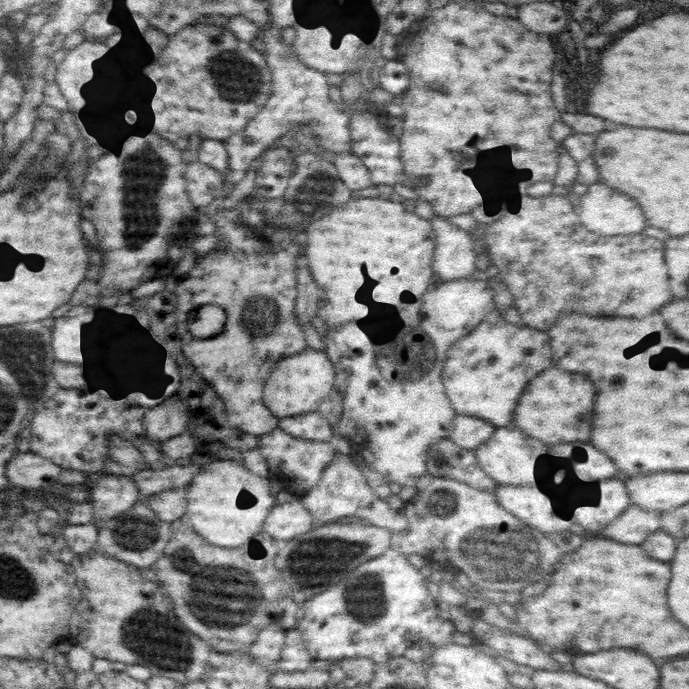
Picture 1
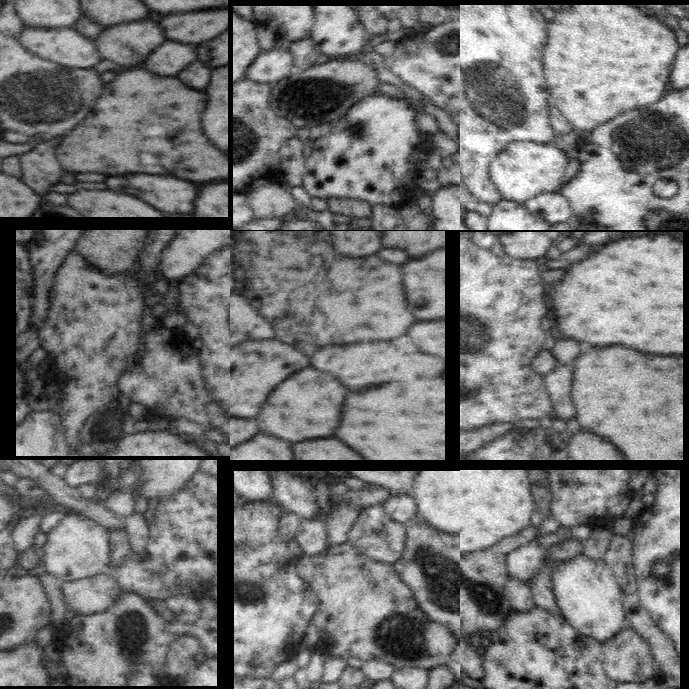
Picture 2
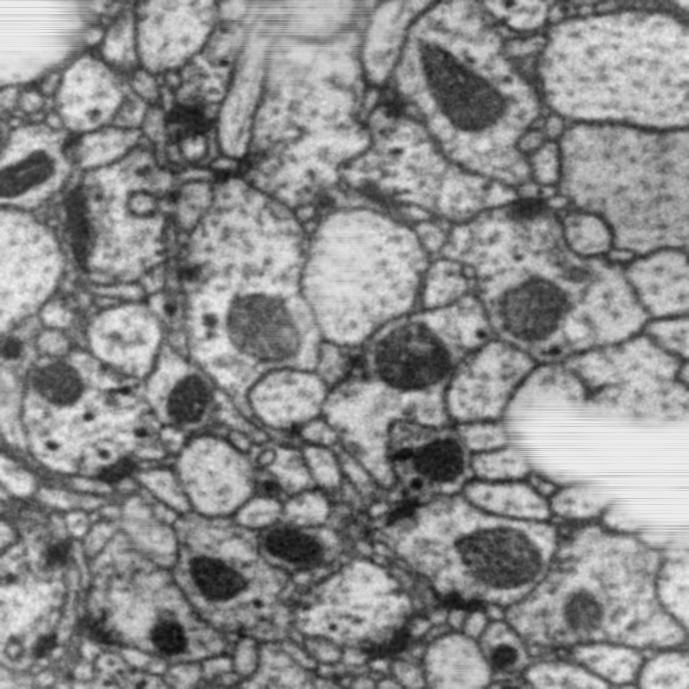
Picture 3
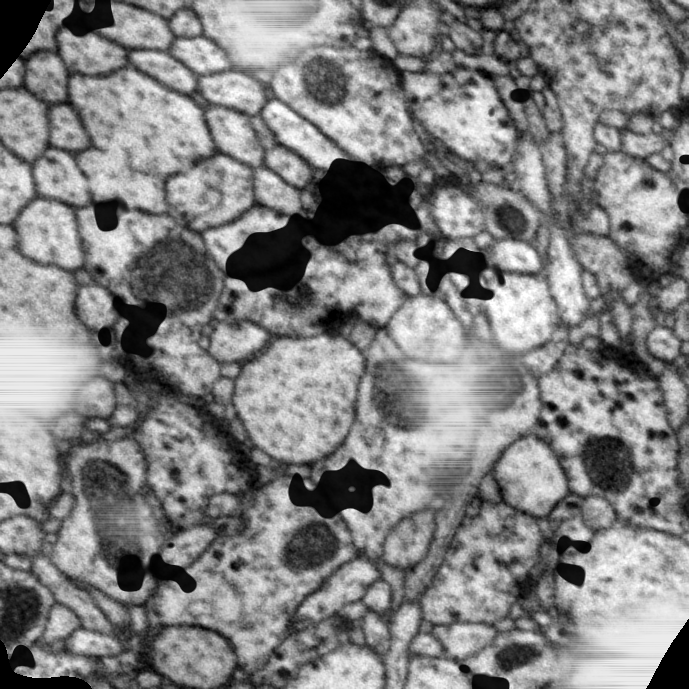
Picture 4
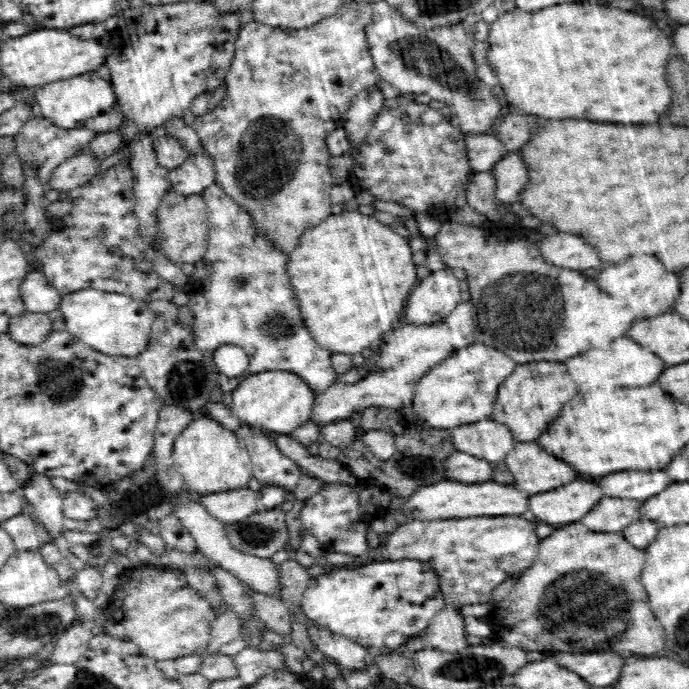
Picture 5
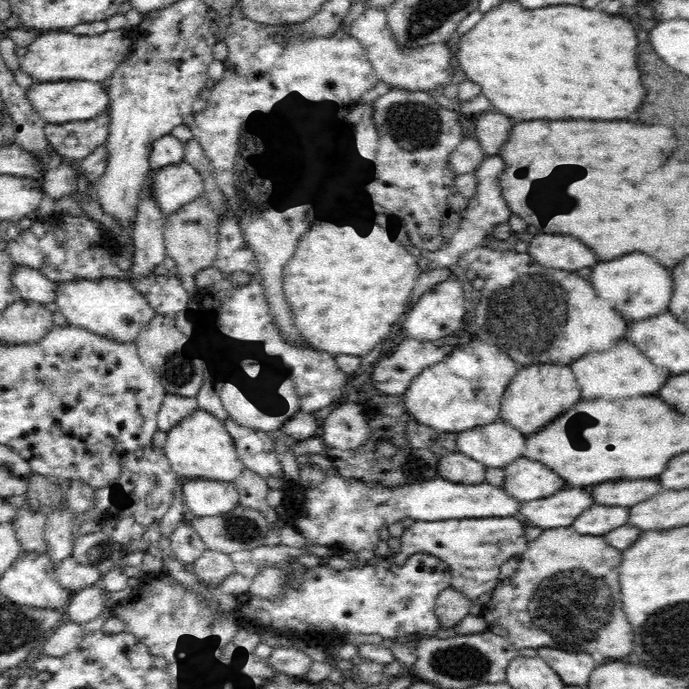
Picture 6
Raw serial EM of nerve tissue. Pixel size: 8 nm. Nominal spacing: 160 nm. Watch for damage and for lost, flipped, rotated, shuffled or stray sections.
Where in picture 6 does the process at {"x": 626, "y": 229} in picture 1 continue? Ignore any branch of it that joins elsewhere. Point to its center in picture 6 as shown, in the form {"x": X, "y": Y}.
{"x": 560, "y": 253}

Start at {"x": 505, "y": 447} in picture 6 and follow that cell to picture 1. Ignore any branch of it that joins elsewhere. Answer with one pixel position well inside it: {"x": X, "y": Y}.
{"x": 468, "y": 432}

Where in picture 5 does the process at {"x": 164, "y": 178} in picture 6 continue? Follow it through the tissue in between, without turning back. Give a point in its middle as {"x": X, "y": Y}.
{"x": 191, "y": 178}

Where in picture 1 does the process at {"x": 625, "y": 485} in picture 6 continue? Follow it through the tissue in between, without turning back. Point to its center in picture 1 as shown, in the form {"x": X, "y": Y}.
{"x": 670, "y": 491}

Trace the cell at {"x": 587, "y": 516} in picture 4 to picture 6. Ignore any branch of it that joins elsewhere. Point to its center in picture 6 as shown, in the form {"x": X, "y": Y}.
{"x": 24, "y": 323}

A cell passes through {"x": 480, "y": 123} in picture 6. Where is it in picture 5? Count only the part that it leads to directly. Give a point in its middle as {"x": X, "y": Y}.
{"x": 514, "y": 131}

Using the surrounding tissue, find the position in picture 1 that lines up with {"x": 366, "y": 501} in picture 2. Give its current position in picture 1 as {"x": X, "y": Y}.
{"x": 131, "y": 501}

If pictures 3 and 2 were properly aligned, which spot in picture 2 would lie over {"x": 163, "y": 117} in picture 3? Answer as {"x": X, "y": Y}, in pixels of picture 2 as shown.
{"x": 146, "y": 572}

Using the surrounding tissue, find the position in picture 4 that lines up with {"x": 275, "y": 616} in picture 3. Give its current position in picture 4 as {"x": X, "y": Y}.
{"x": 546, "y": 150}

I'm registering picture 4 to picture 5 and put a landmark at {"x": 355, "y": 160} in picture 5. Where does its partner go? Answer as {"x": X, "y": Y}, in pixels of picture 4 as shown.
{"x": 238, "y": 496}

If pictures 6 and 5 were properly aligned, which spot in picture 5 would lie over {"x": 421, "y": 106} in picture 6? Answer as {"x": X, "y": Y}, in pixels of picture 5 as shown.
{"x": 421, "y": 104}

